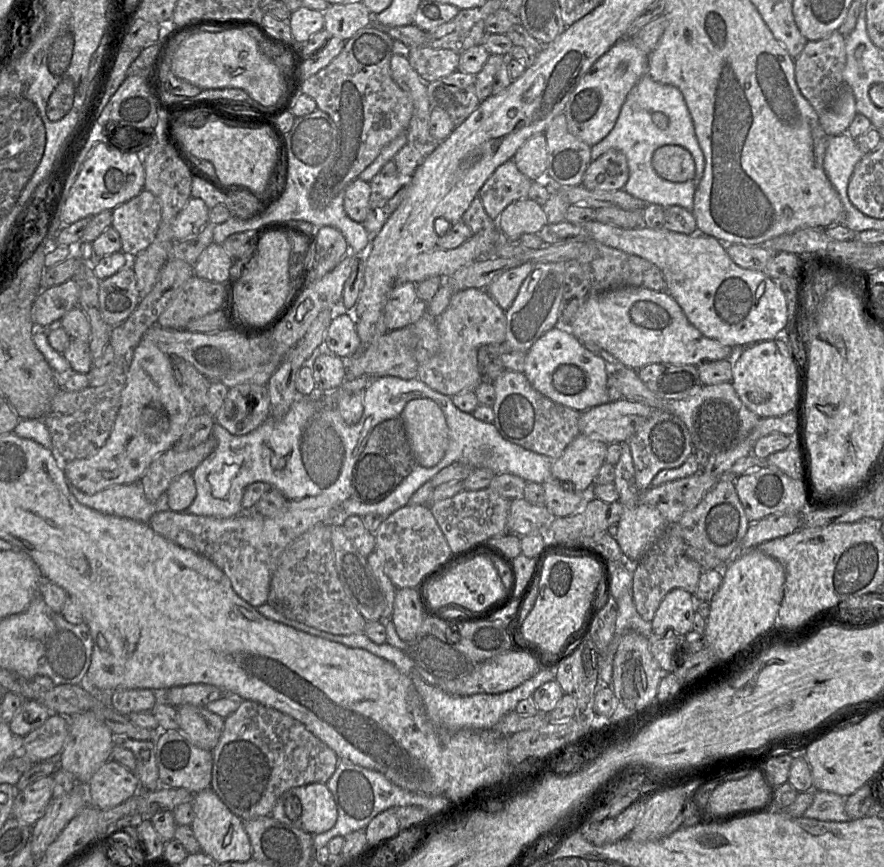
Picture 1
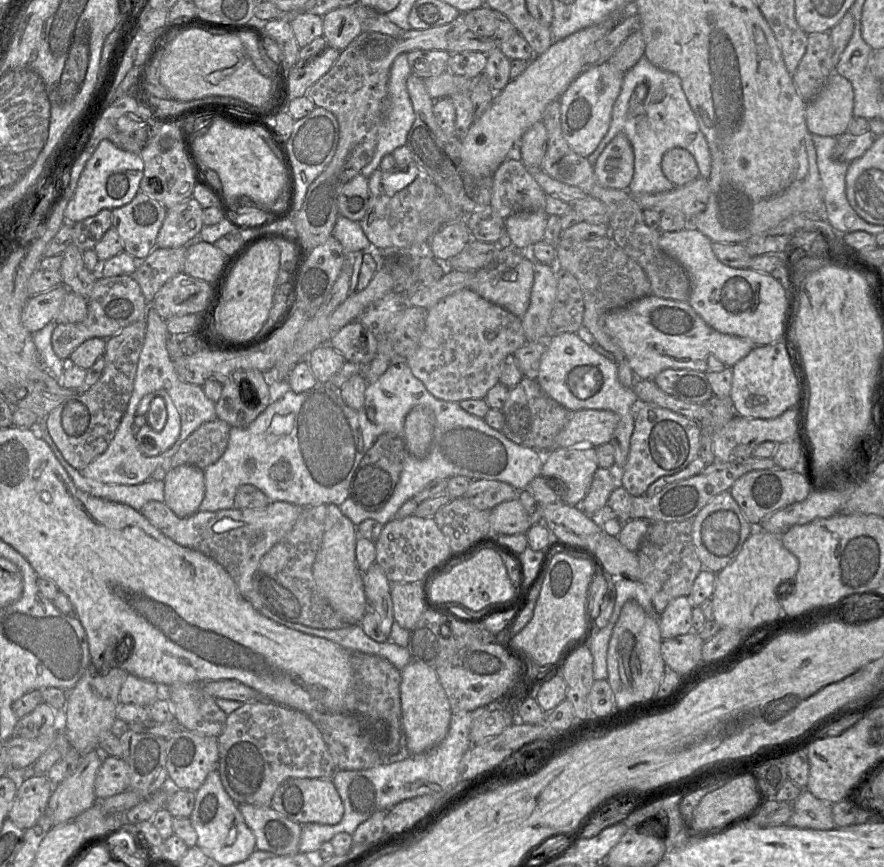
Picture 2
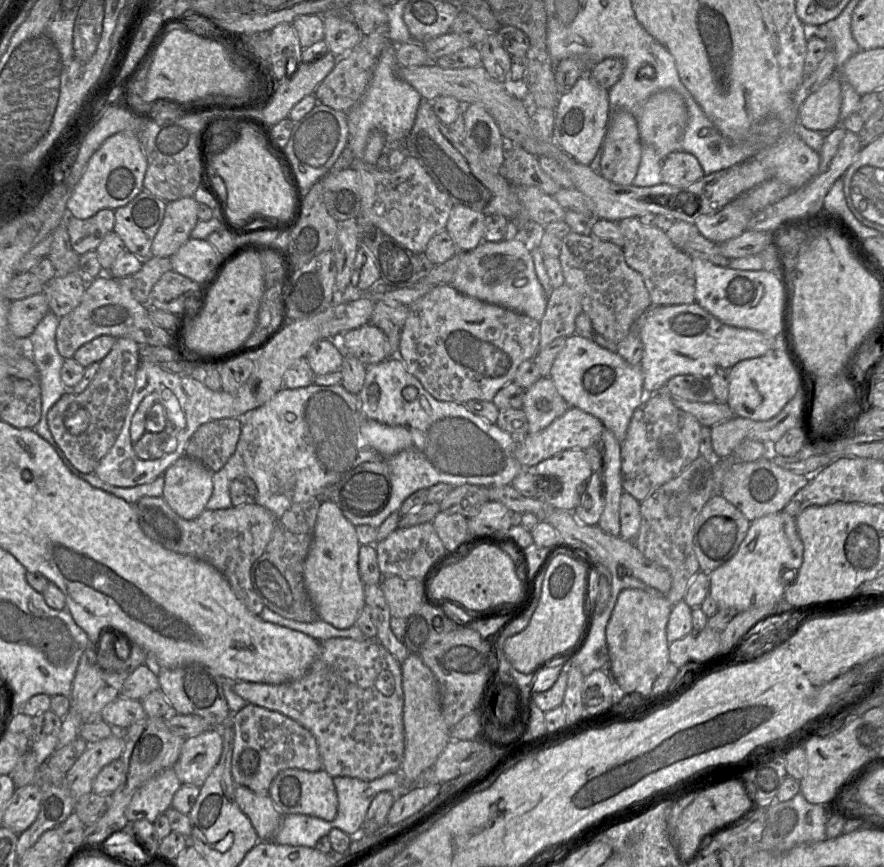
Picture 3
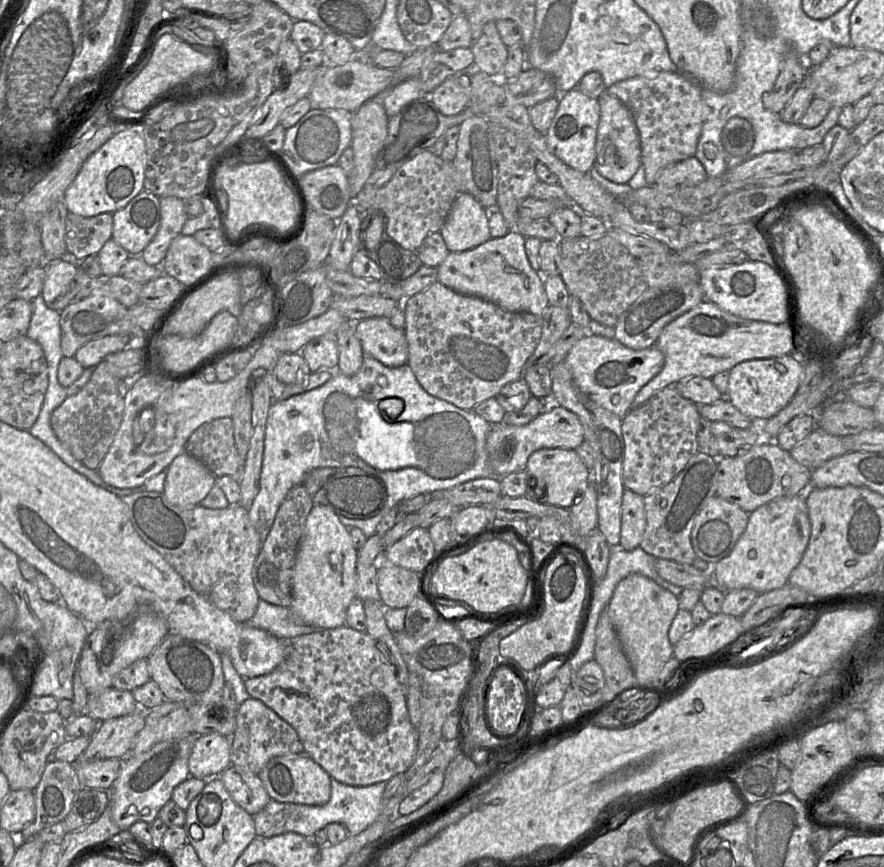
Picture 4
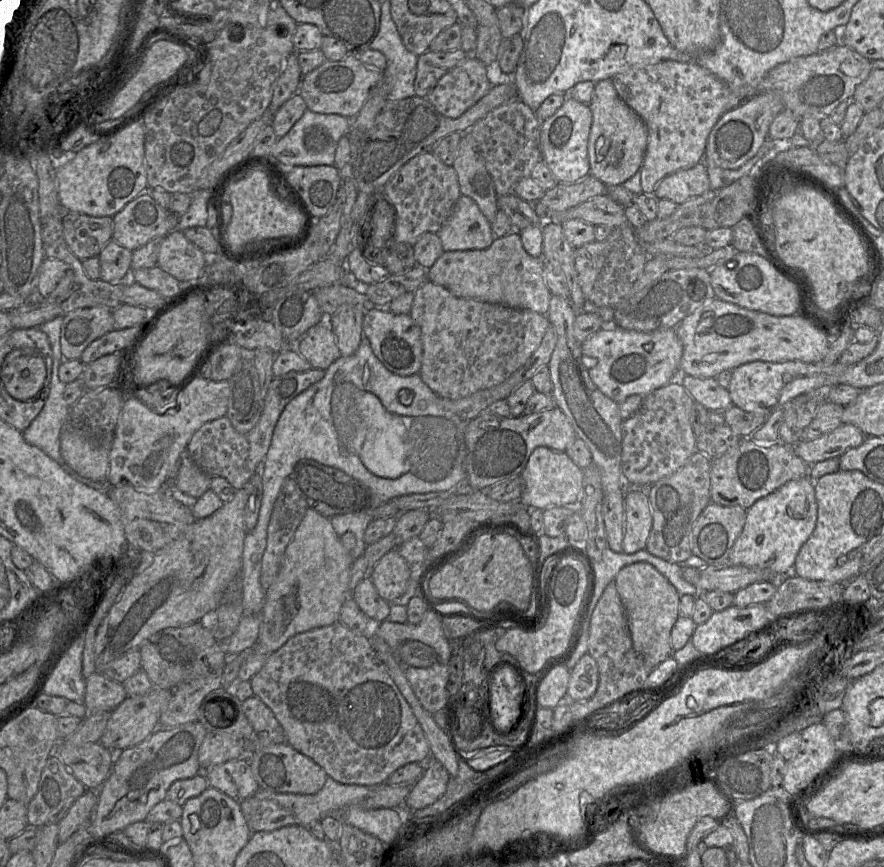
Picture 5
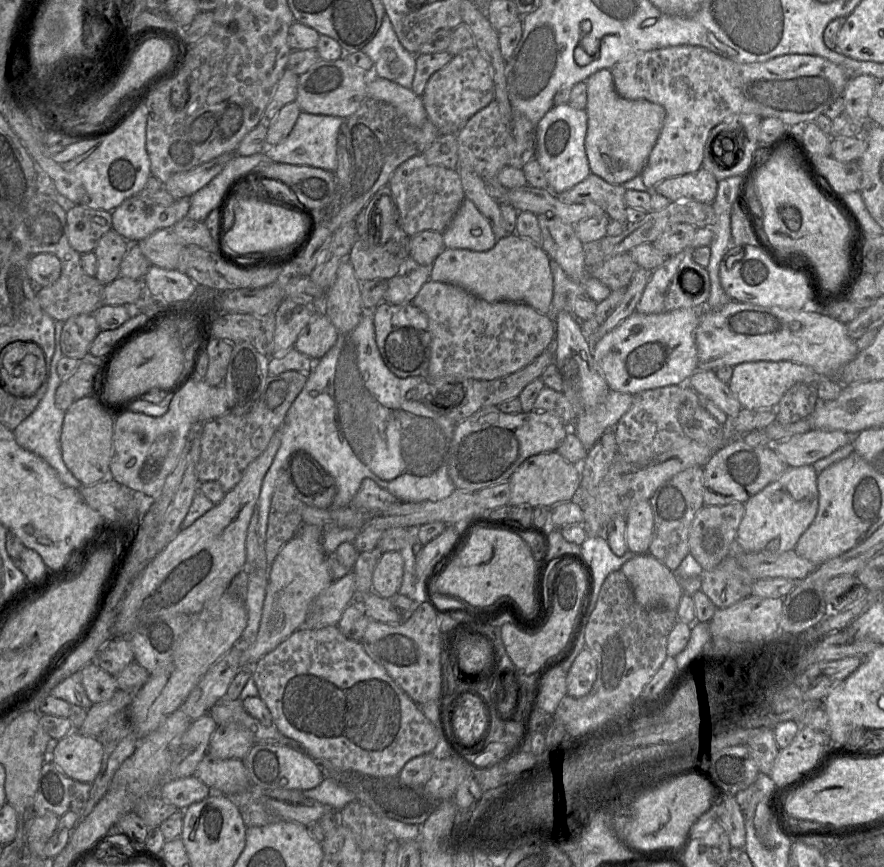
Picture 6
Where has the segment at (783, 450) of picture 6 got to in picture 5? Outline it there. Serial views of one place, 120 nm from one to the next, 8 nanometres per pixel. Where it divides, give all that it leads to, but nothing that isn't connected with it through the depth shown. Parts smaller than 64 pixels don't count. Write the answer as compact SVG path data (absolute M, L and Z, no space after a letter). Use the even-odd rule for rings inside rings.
M841 424L833 431L810 441L790 445L792 452L806 464L813 465L833 457L840 457L851 448L860 446L866 436L852 424Z

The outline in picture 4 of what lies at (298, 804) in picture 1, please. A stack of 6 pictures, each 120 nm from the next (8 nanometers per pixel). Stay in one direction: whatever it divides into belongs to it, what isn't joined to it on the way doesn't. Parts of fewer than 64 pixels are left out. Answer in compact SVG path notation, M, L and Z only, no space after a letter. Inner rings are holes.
M307 754L273 757L257 775L270 798L278 802L322 806L330 800L331 776Z

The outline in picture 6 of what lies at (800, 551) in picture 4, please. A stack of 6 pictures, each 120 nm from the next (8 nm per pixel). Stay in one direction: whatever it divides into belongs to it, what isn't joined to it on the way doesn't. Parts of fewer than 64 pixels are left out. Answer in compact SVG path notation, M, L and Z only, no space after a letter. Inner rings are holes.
M812 465L788 467L778 479L745 502L745 513L736 533L737 546L744 553L782 554L795 550L798 540L813 522L819 506L817 476Z

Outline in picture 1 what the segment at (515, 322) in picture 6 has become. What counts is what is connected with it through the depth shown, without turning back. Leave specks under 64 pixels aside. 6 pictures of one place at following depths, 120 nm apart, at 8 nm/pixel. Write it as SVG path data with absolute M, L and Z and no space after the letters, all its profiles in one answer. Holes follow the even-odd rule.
M468 288L454 292L447 308L435 317L440 350L418 366L417 378L431 389L446 396L474 391L484 376L478 367L478 349L486 344L502 344L506 337L505 311L484 289Z

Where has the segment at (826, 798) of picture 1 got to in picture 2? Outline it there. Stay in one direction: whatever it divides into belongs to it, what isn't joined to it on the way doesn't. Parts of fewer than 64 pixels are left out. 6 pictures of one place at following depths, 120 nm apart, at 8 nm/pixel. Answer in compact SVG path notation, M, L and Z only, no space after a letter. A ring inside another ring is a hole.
M802 789L793 802L793 813L787 822L791 827L814 830L831 830L835 828L832 805L816 798L809 790Z

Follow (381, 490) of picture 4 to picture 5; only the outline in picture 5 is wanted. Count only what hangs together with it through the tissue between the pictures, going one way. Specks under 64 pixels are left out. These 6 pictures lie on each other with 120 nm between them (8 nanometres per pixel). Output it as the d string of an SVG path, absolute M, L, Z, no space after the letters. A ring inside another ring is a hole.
M314 460L299 461L289 477L294 481L308 507L329 519L336 515L373 511L376 507L372 499L372 491L367 485L339 469L322 465Z

